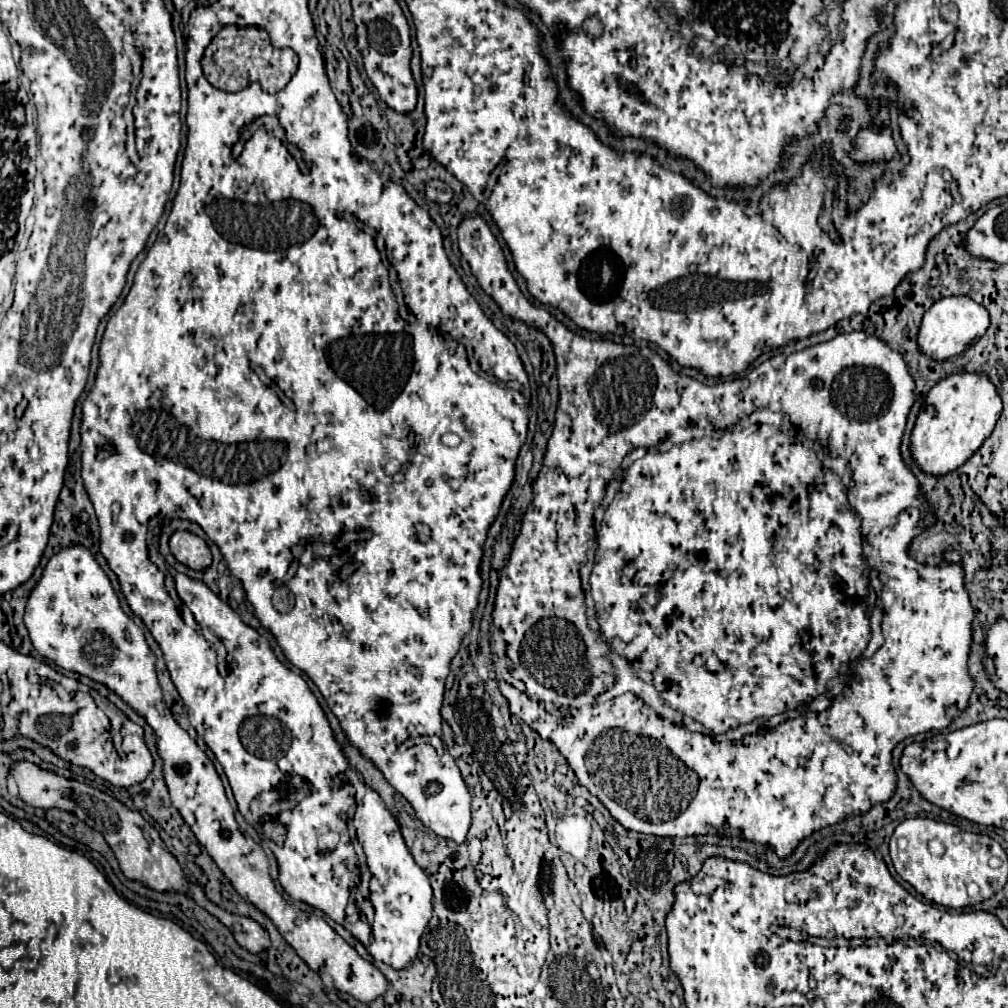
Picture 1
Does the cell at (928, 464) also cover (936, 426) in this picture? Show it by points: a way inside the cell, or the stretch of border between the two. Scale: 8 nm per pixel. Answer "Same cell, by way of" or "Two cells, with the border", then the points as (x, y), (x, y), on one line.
Same cell, by way of (935, 445)

